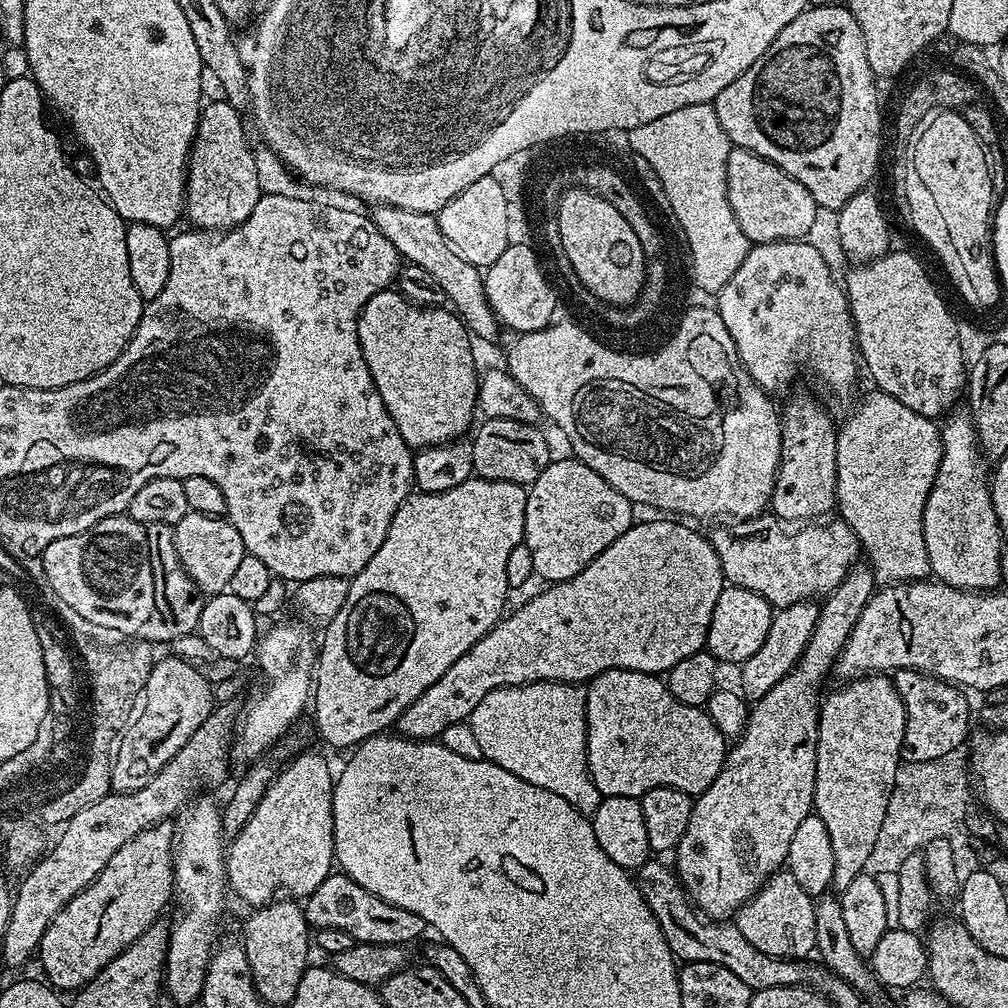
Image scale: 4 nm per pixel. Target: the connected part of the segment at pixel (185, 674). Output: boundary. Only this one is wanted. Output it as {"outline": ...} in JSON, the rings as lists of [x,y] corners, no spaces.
{"outline":[[[168,654],[165,660],[157,659],[150,670],[150,678],[144,687],[142,711],[129,723],[127,732],[120,737],[120,749],[116,752],[111,765],[112,792],[134,792],[142,790],[182,746],[206,722],[212,713],[213,685],[202,676],[198,669],[184,661],[180,656]]]}

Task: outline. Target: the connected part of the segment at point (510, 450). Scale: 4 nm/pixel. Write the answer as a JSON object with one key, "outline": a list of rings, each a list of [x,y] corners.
{"outline":[[[485,419],[484,425],[480,429],[475,429],[476,437],[471,437],[472,446],[472,471],[479,479],[497,480],[498,482],[514,482],[525,486],[532,485],[546,470],[546,466],[551,464],[554,453],[548,449],[548,440],[539,431],[537,425],[526,424],[524,422],[510,422],[509,420],[490,420]]]}

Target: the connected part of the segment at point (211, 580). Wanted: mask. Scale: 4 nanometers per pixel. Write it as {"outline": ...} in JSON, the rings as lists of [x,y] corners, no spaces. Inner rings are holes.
{"outline":[[[188,511],[186,518],[178,522],[172,530],[176,543],[176,553],[186,574],[205,594],[219,594],[227,589],[230,577],[245,556],[242,534],[231,520],[218,516],[207,516]]]}

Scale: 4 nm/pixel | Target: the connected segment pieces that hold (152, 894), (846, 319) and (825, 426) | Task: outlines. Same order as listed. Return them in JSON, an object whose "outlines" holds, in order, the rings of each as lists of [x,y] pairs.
{"outlines":[[[[171,823],[155,824],[142,830],[126,844],[94,878],[89,888],[84,888],[50,922],[46,934],[40,940],[38,961],[44,967],[47,983],[57,990],[79,990],[93,980],[101,970],[122,950],[133,944],[146,929],[157,923],[160,911],[174,896],[174,828]]],[[[807,239],[802,240],[779,240],[778,242],[766,242],[765,244],[752,244],[749,247],[746,258],[742,258],[742,266],[734,270],[734,278],[722,286],[722,290],[715,297],[714,307],[719,312],[722,322],[726,322],[726,330],[730,330],[730,338],[734,338],[740,367],[744,368],[750,374],[753,382],[760,387],[763,392],[777,394],[792,380],[792,375],[799,370],[803,364],[809,364],[812,372],[820,376],[820,380],[832,392],[848,392],[856,384],[856,364],[858,368],[858,349],[856,347],[856,325],[852,322],[852,311],[848,305],[848,293],[844,290],[844,285],[832,273],[832,268],[828,265],[828,260],[815,248],[814,245],[808,244]]],[[[796,396],[789,402],[785,408],[782,408],[782,450],[780,451],[780,465],[776,471],[776,485],[772,491],[772,502],[770,505],[771,515],[775,516],[781,522],[789,522],[788,520],[800,520],[796,522],[816,522],[821,518],[827,517],[828,511],[836,508],[836,487],[838,486],[838,446],[836,445],[836,434],[838,431],[837,421],[832,421],[832,416],[819,404],[816,400],[811,400],[808,396]]]]}

